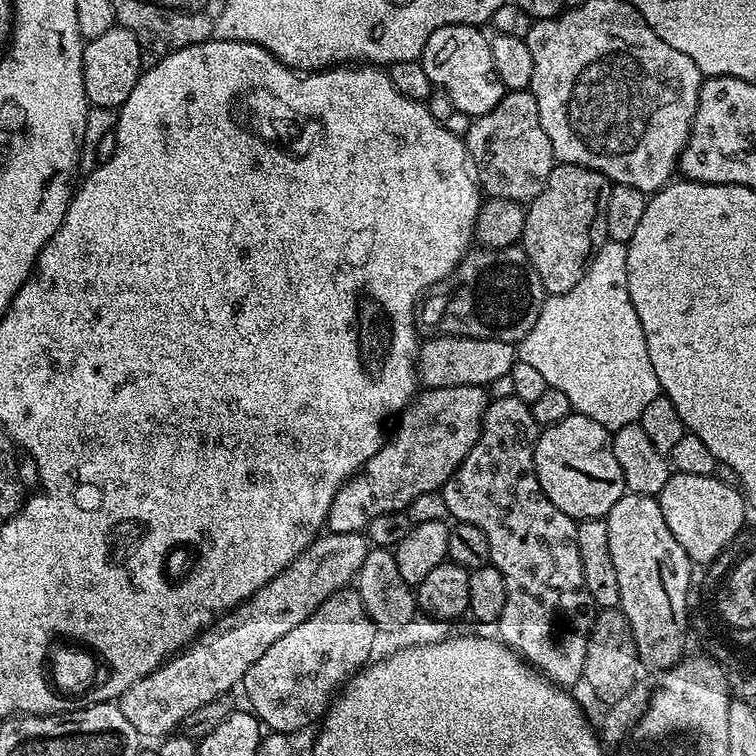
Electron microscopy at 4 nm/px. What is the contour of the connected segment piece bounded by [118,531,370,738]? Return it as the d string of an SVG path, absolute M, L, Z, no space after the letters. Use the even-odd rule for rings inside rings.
M325 531L317 536L304 553L297 556L294 562L290 562L290 566L282 569L274 579L266 582L266 586L259 588L249 600L224 613L212 627L204 629L188 647L181 648L175 656L168 657L150 674L146 674L146 678L127 688L118 700L118 707L122 714L126 714L126 722L134 726L141 738L163 738L175 733L186 714L198 710L198 706L206 706L206 702L214 702L214 698L231 693L231 688L235 684L237 687L243 681L246 670L250 670L250 666L254 666L254 662L258 662L258 658L262 658L262 654L266 654L266 650L270 650L270 646L274 646L274 642L278 642L282 634L289 633L294 626L299 626L306 618L310 618L320 604L326 602L336 591L349 587L357 579L357 572L369 549L367 535L358 532Z

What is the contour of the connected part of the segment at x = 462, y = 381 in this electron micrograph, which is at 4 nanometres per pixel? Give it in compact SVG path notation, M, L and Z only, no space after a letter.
M469 336L431 337L419 345L416 354L416 378L425 389L453 388L454 386L478 386L484 388L495 380L504 380L518 361L516 344L494 338L470 338Z

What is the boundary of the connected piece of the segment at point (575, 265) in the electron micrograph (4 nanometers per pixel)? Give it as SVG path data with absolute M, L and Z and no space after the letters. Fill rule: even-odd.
M557 163L538 194L527 205L520 244L530 258L548 296L565 296L588 272L596 251L608 239L606 202L613 183L598 170Z

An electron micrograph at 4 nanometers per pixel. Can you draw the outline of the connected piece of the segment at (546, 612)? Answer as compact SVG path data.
M506 394L491 401L484 415L482 422L482 431L478 442L474 442L474 450L470 450L470 454L466 454L466 458L462 462L462 466L458 466L458 470L454 470L451 478L444 483L442 493L445 504L448 507L448 515L453 521L469 524L470 526L478 526L478 530L482 530L482 534L486 534L486 542L490 542L490 562L495 568L504 575L506 582L506 607L502 610L502 618L498 625L499 639L503 640L508 647L512 648L519 656L523 656L537 672L548 677L554 684L561 686L573 686L572 684L580 684L584 674L584 663L586 662L586 646L588 645L588 635L592 629L592 621L594 619L594 605L590 598L590 590L586 590L586 578L582 578L582 558L578 554L578 542L576 541L577 521L571 516L562 514L562 510L558 510L558 506L554 506L554 502L550 502L550 498L546 498L546 494L542 490L542 486L536 477L534 470L534 446L536 438L542 431L541 425L537 424L531 407L524 401L520 401L513 394Z

